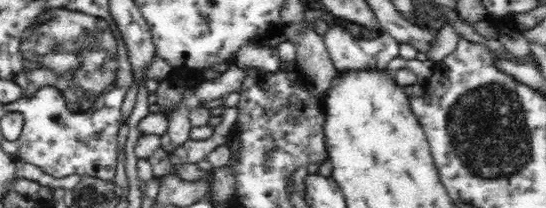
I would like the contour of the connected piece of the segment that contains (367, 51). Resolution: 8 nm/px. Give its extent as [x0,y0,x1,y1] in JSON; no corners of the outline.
[323,25,400,73]

